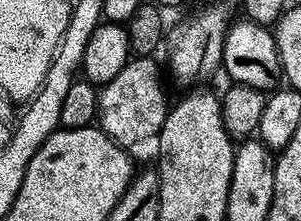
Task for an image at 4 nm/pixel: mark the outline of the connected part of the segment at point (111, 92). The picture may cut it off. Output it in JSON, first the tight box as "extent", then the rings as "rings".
{"extent":[98,56,168,149],"rings":[[[139,56],[129,59],[121,73],[103,85],[100,93],[98,124],[101,131],[119,146],[133,149],[134,146],[155,139],[164,125],[168,114],[168,101],[162,86],[160,68],[155,57]]]}

